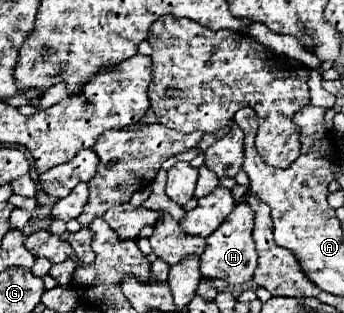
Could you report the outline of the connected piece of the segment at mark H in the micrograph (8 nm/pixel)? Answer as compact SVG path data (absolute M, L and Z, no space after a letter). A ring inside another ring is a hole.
M245 198L237 200L233 212L231 212L231 214L225 218L225 222L207 238L207 246L205 246L203 256L201 256L201 274L203 274L203 278L221 278L221 280L225 280L227 284L243 284L243 282L249 282L249 280L253 278L253 272L255 272L255 268L257 268L257 250L255 250L255 240L253 240L253 236L251 236L251 232L253 232L253 218L255 218L255 216L253 216L253 212L251 212L247 200L245 200Z

